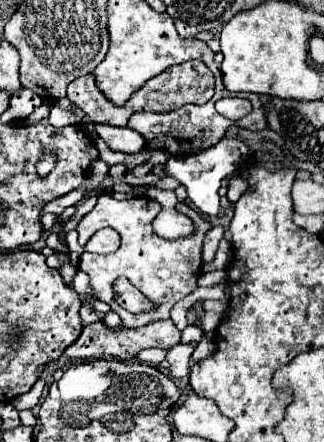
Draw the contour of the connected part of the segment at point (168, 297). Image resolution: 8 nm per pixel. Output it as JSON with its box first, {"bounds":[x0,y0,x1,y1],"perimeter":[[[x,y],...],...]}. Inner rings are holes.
{"bounds":[78,193,212,327],"perimeter":[[[106,193],[98,195],[98,203],[96,207],[86,213],[78,225],[78,243],[86,245],[86,241],[100,231],[102,227],[112,227],[120,233],[122,245],[118,247],[116,253],[112,255],[96,255],[96,253],[82,253],[80,255],[80,263],[78,269],[82,269],[88,277],[90,277],[90,289],[94,291],[94,295],[108,303],[110,309],[114,313],[120,315],[122,319],[122,327],[144,327],[148,323],[152,323],[152,319],[170,319],[170,309],[186,295],[190,295],[196,287],[198,287],[198,275],[202,271],[202,245],[204,245],[204,237],[206,233],[212,229],[210,221],[204,219],[196,209],[188,207],[186,203],[178,203],[176,209],[184,215],[188,215],[194,223],[202,223],[196,227],[196,233],[188,239],[178,239],[178,241],[166,241],[158,235],[154,235],[152,231],[152,219],[158,215],[158,211],[162,209],[162,205],[154,199],[148,197],[132,197],[132,199],[124,199],[118,201]],[[118,277],[126,277],[140,293],[144,293],[150,301],[154,301],[158,305],[158,309],[150,315],[132,315],[126,309],[122,309],[116,299],[114,299],[114,281]]]}

